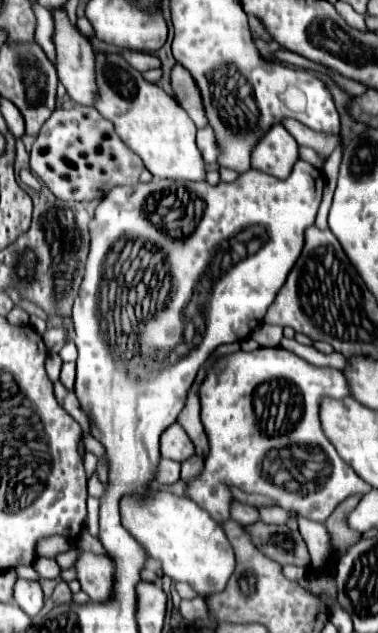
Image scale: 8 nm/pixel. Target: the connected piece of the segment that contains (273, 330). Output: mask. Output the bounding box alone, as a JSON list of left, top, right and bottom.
[252,325,282,347]

